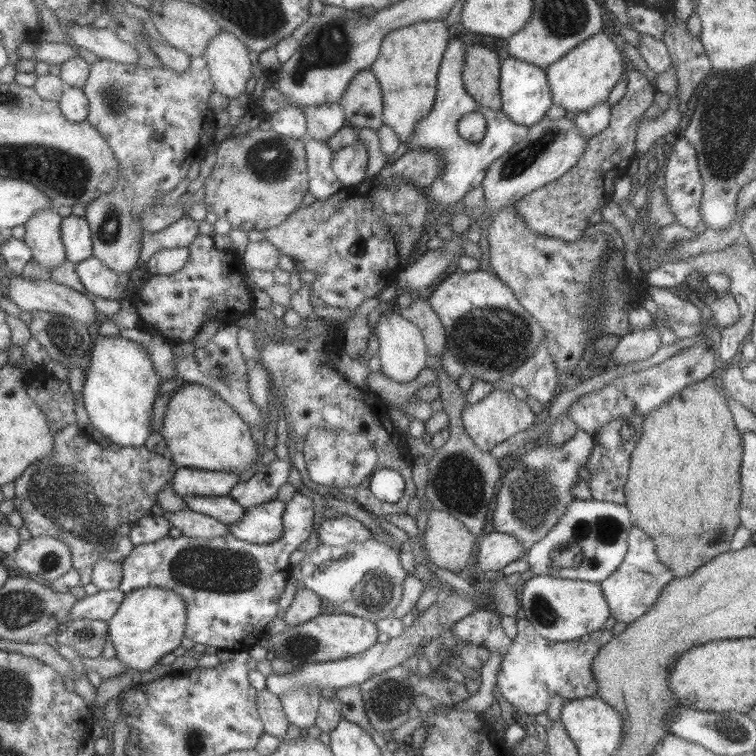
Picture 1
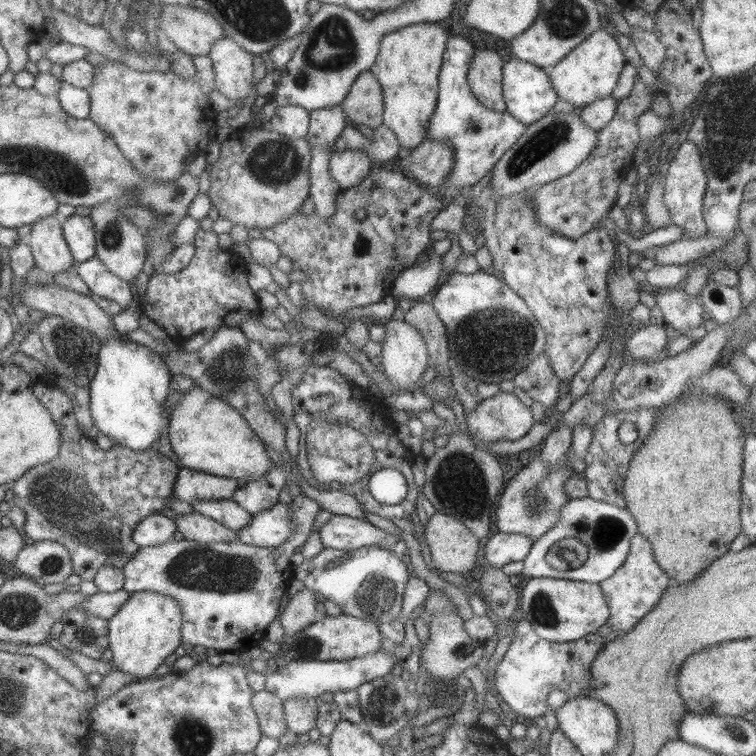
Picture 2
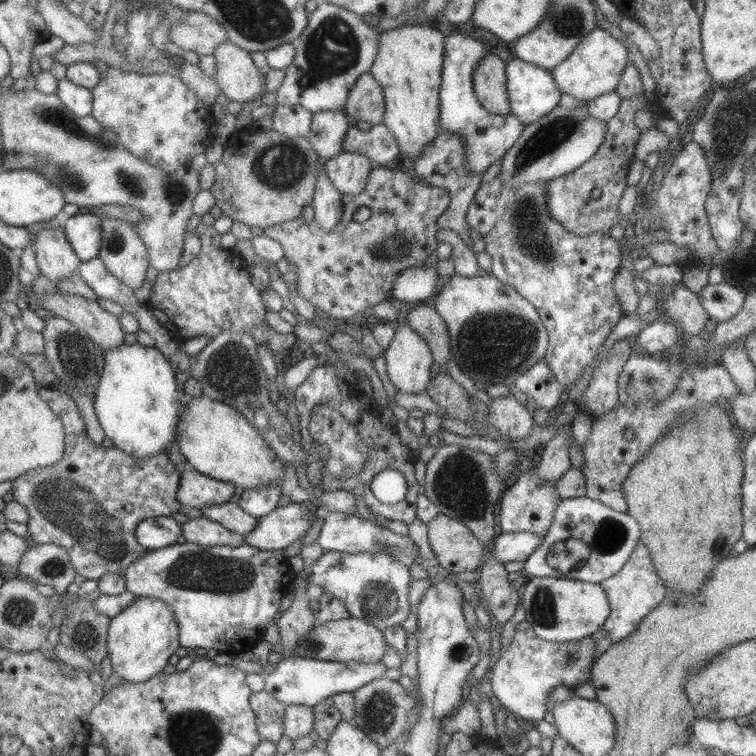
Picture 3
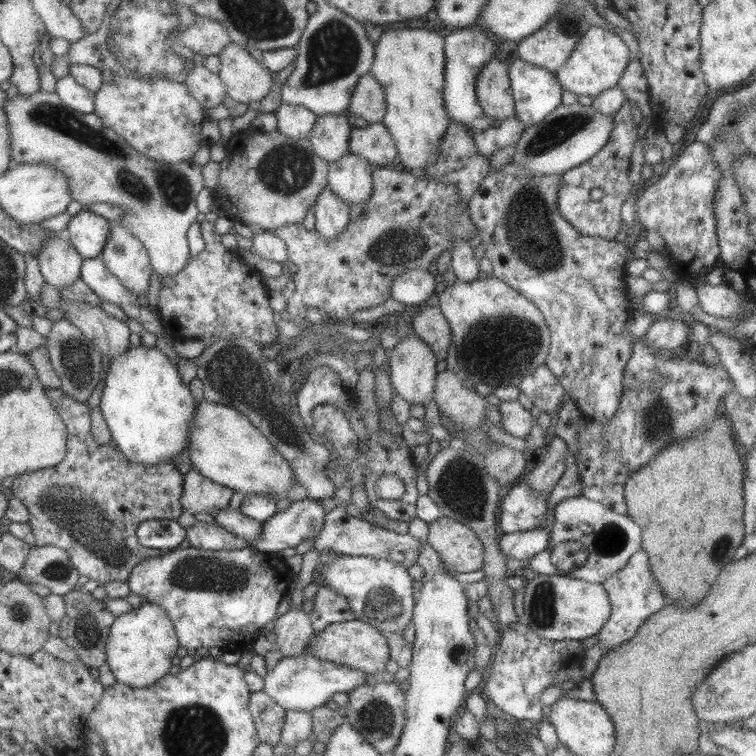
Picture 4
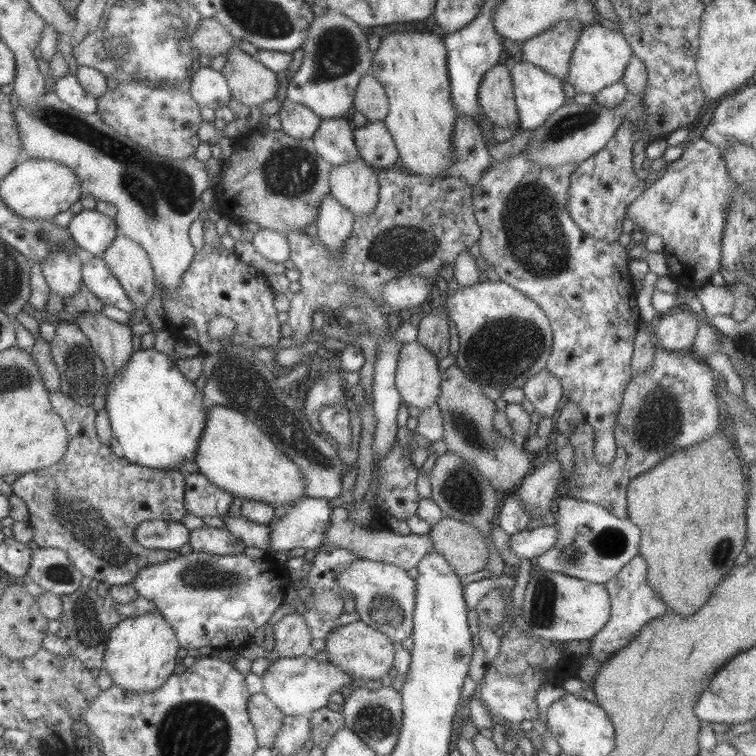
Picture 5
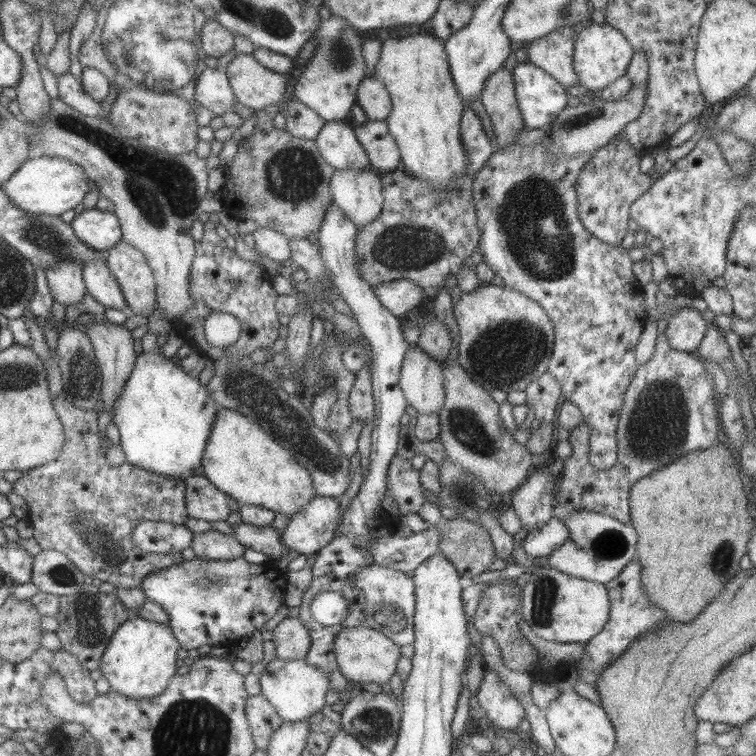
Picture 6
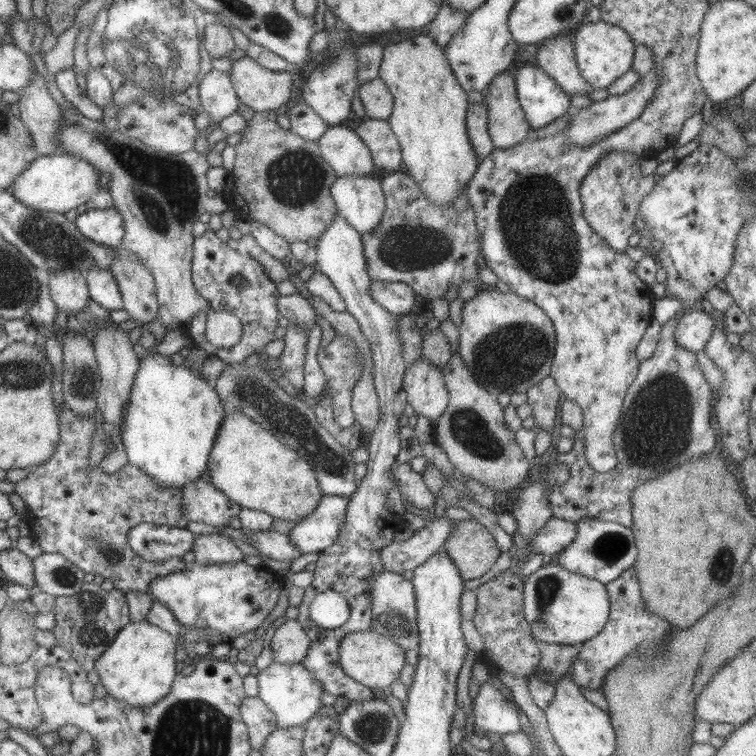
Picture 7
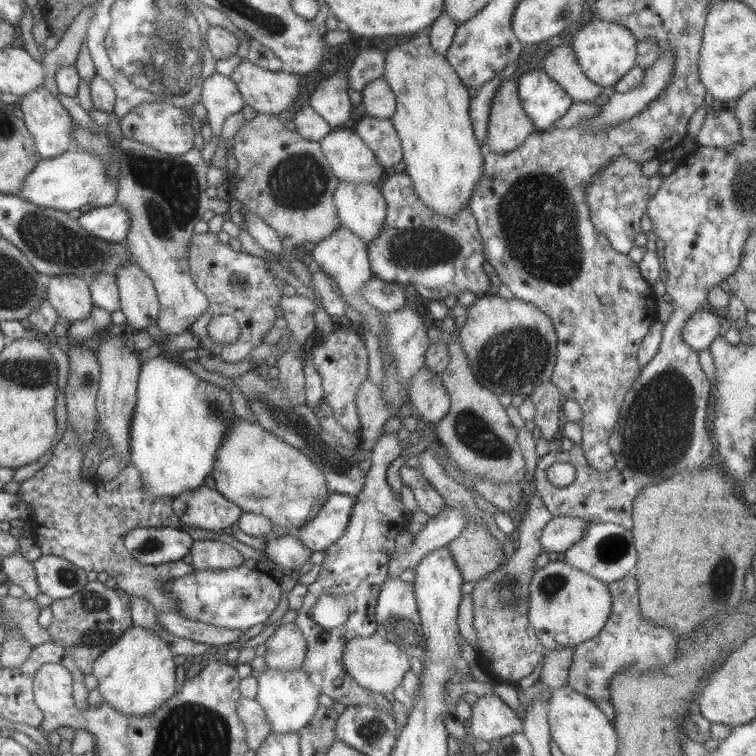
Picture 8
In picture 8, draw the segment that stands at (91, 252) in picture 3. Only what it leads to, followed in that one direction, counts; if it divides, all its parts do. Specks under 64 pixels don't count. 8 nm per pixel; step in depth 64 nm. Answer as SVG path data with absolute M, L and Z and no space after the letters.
M113 203L106 207L93 207L76 219L89 234L109 242L123 242L130 228L129 213Z

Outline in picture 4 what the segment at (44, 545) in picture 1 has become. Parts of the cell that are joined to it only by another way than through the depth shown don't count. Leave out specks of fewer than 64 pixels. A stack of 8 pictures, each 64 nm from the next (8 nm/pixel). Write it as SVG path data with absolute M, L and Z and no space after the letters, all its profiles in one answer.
M51 545L30 547L22 569L27 580L48 588L50 594L63 596L78 588L80 575L62 548Z

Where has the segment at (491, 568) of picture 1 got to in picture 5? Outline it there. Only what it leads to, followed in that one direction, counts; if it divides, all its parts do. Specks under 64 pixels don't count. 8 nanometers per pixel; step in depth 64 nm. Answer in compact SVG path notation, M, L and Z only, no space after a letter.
M553 523L510 535L507 543L517 557L533 561L551 549L552 544L555 544L555 538L557 538L557 529Z

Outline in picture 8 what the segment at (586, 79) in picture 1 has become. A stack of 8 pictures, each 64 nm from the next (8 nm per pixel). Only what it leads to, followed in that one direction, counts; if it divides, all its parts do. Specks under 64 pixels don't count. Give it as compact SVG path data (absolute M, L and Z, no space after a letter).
M591 18L573 36L571 48L585 77L601 88L613 87L635 65L636 41L621 24Z

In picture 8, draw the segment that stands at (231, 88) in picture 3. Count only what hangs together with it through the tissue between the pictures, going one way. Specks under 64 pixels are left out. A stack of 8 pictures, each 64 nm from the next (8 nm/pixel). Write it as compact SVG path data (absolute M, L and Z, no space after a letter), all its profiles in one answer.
M246 58L229 76L244 103L257 113L279 114L299 96L299 76L286 69L271 72L255 66Z

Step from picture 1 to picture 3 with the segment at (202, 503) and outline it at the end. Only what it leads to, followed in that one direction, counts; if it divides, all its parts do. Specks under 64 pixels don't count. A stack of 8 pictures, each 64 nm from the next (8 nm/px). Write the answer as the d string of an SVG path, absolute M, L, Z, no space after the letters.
M227 502L199 510L209 520L219 523L223 528L229 530L229 532L242 536L249 534L257 526L257 519L249 516L247 512L243 512L236 503L231 504L231 502Z

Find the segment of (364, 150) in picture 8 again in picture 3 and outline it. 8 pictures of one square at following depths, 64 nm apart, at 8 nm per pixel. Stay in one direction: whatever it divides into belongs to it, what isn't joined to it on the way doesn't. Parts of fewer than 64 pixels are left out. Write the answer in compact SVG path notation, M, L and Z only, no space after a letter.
M342 110L313 112L305 139L313 147L314 154L325 161L341 152L341 140L349 128Z

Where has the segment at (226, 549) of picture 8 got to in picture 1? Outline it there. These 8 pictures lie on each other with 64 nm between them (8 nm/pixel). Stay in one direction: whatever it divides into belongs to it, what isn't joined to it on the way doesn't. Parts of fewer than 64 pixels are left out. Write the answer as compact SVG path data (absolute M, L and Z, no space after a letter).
M188 509L175 512L164 511L162 515L169 521L170 526L177 528L185 536L217 538L217 536L225 536L230 533L226 524Z

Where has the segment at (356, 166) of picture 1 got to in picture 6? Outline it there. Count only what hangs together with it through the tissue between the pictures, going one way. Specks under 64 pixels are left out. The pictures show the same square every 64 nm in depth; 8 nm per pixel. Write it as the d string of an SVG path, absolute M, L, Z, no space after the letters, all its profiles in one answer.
M372 168L334 170L329 178L329 190L335 206L355 227L369 225L381 212L381 183Z

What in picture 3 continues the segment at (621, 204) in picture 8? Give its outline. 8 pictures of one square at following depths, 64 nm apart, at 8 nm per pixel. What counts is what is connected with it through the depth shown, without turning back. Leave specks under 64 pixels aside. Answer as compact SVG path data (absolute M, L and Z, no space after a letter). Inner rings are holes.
M641 96L622 99L617 112L606 122L603 142L599 144L599 148L593 153L593 156L575 170L546 182L547 202L545 202L545 209L567 231L579 236L587 236L591 233L608 235L609 229L621 223L617 202L619 202L621 192L626 186L627 171L634 158L636 142L641 136L639 127L634 123L634 118L637 111L643 110L643 100L645 98L641 98ZM593 188L600 190L600 196L596 199L591 198Z

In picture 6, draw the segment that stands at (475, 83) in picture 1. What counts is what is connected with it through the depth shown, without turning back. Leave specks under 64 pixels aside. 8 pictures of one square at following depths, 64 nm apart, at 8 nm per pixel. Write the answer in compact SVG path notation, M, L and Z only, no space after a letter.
M503 67L490 75L479 94L493 130L493 140L507 148L521 130L523 117L517 107L512 74Z

